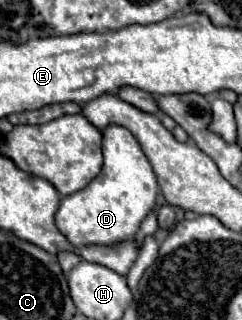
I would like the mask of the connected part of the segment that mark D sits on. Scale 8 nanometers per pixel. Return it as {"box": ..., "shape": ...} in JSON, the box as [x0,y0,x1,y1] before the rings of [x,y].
{"box":[56,125,158,245],"shape":[[[108,125],[102,129],[104,165],[100,175],[84,189],[64,197],[56,211],[58,231],[74,245],[110,245],[132,239],[142,219],[154,209],[158,183],[150,169],[148,157],[142,153],[136,137],[122,125]]]}

